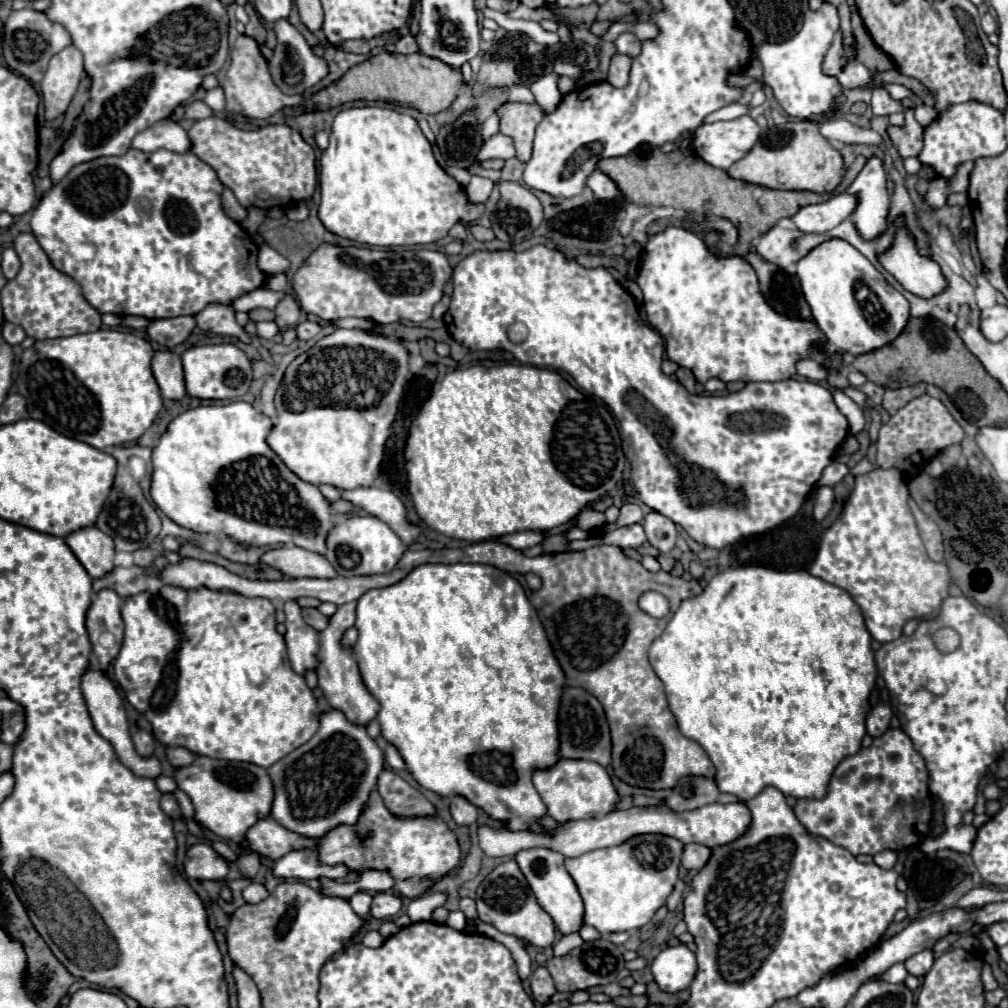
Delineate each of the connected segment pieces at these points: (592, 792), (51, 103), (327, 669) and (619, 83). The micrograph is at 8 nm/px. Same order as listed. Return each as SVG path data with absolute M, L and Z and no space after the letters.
M559 759L555 765L547 769L533 771L533 785L539 791L547 815L555 821L569 821L569 819L589 819L589 817L603 817L605 813L615 811L617 791L605 771L605 767L597 765L595 761L569 761Z
M73 45L65 47L49 61L45 77L41 81L41 97L47 121L53 121L55 117L65 113L83 73L83 55Z
M355 601L351 603L345 603L337 609L337 613L329 619L329 627L325 631L321 631L321 649L319 649L319 667L315 669L317 671L317 677L319 677L319 687L323 691L323 695L327 697L329 705L333 709L339 709L345 713L345 717L355 723L355 725L363 725L367 727L369 721L373 721L379 713L379 703L377 699L367 691L361 675L359 675L359 669L357 669L357 661L353 659L351 651L345 649L341 645L341 637L345 633L345 629L353 627L355 623Z
M615 53L611 59L611 67L607 73L607 81L613 87L625 87L629 81L629 65L631 65L631 57L629 55L621 55Z

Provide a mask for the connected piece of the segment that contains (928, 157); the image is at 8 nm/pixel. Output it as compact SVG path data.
M965 103L953 105L949 113L939 113L939 117L925 127L925 147L919 153L919 161L935 169L941 177L951 177L959 163L977 157L995 157L1005 149L1005 125L1001 111L991 105Z

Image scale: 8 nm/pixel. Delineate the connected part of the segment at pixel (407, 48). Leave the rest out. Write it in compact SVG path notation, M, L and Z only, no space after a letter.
M405 35L405 37L401 37L399 41L397 41L397 45L395 45L395 49L399 51L399 53L417 53L419 51L419 45L417 45L417 41L415 41L415 37L413 35Z

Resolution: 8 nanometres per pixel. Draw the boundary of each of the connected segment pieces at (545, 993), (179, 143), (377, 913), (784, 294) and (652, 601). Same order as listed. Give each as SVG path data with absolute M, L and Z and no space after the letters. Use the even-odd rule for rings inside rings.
M537 967L529 979L531 979L533 999L539 1003L547 1003L551 999L551 995L555 993L555 985L553 985L549 971L545 967Z
M163 119L157 125L137 133L131 141L133 149L139 151L157 151L157 149L169 149L175 153L187 153L189 151L189 137L187 131L171 121L171 119Z
M385 891L385 893L377 893L373 897L373 905L371 905L371 915L377 919L391 919L393 915L397 915L401 911L401 895L393 893L393 891Z
M755 251L747 253L745 259L751 263L751 267L759 277L761 295L777 313L787 315L791 319L805 319L805 321L813 319L809 305L801 295L801 287L795 275L789 275L781 267L763 261Z
M655 591L645 592L638 601L639 607L651 617L665 617L669 613L668 600Z

